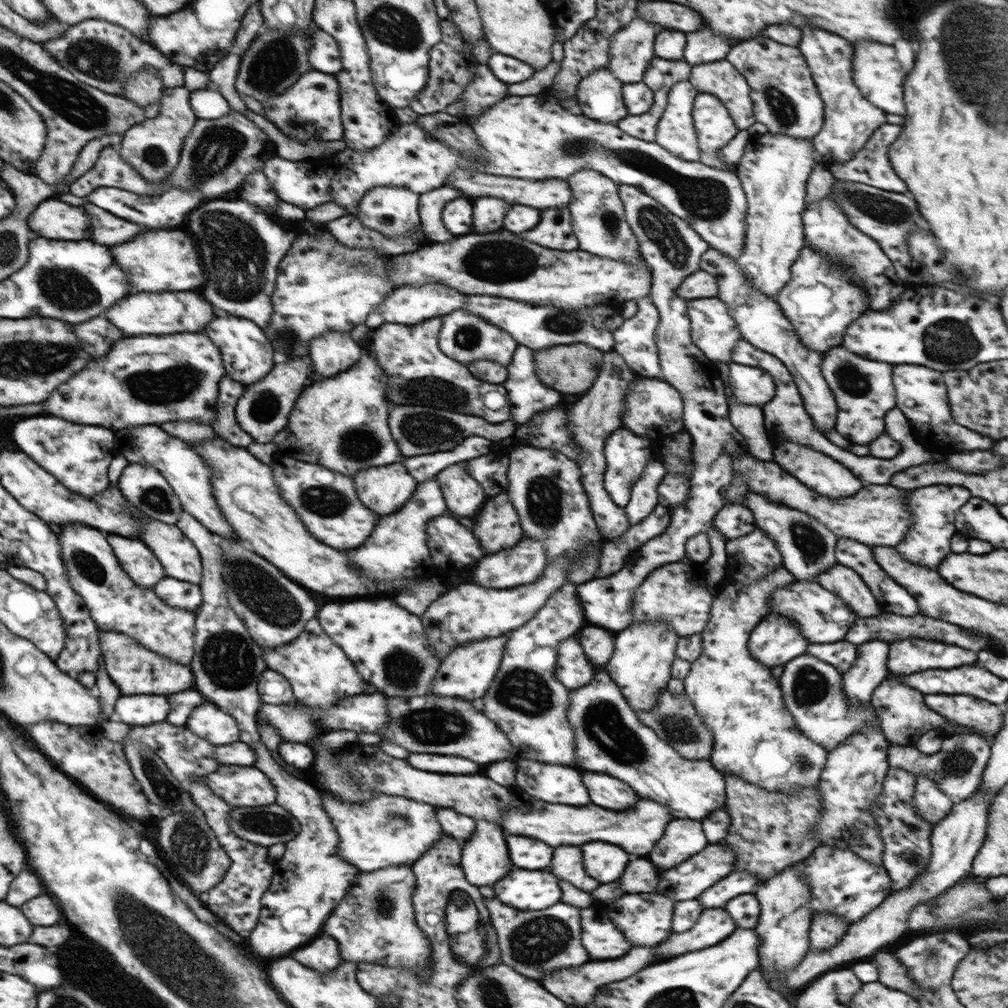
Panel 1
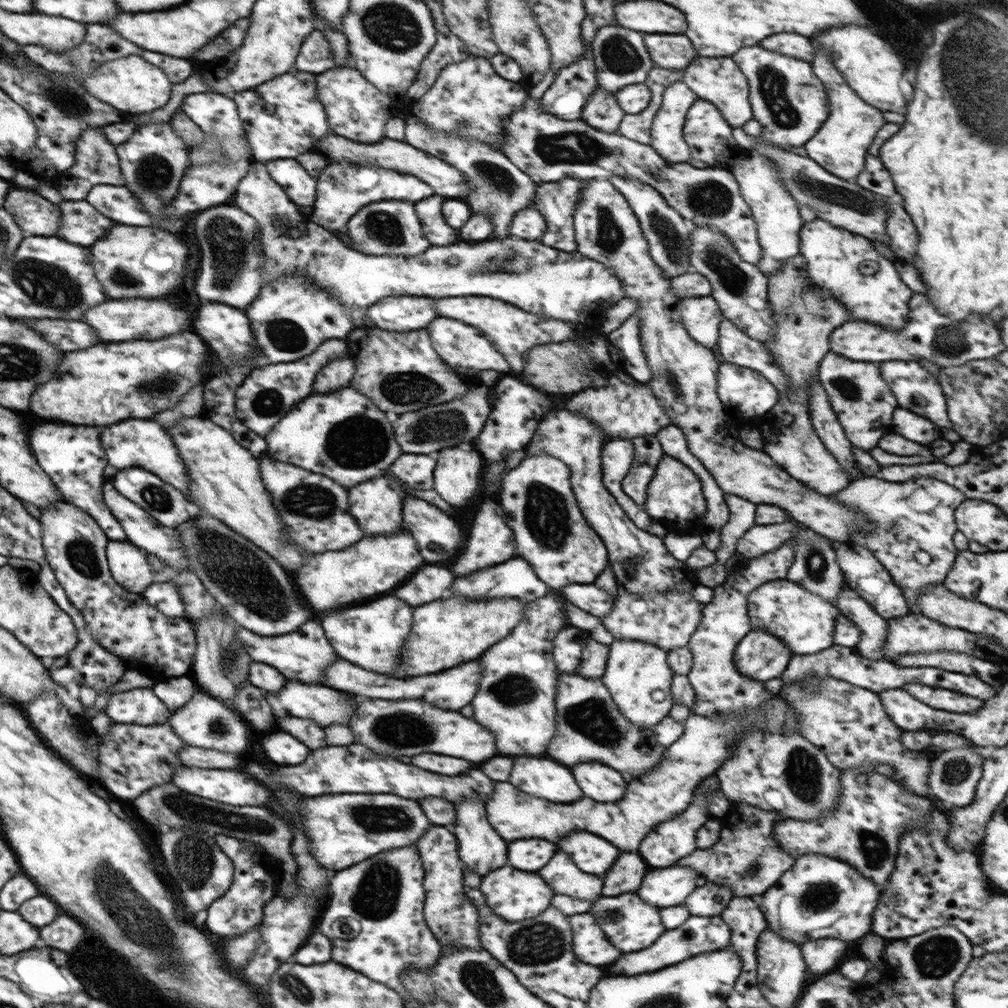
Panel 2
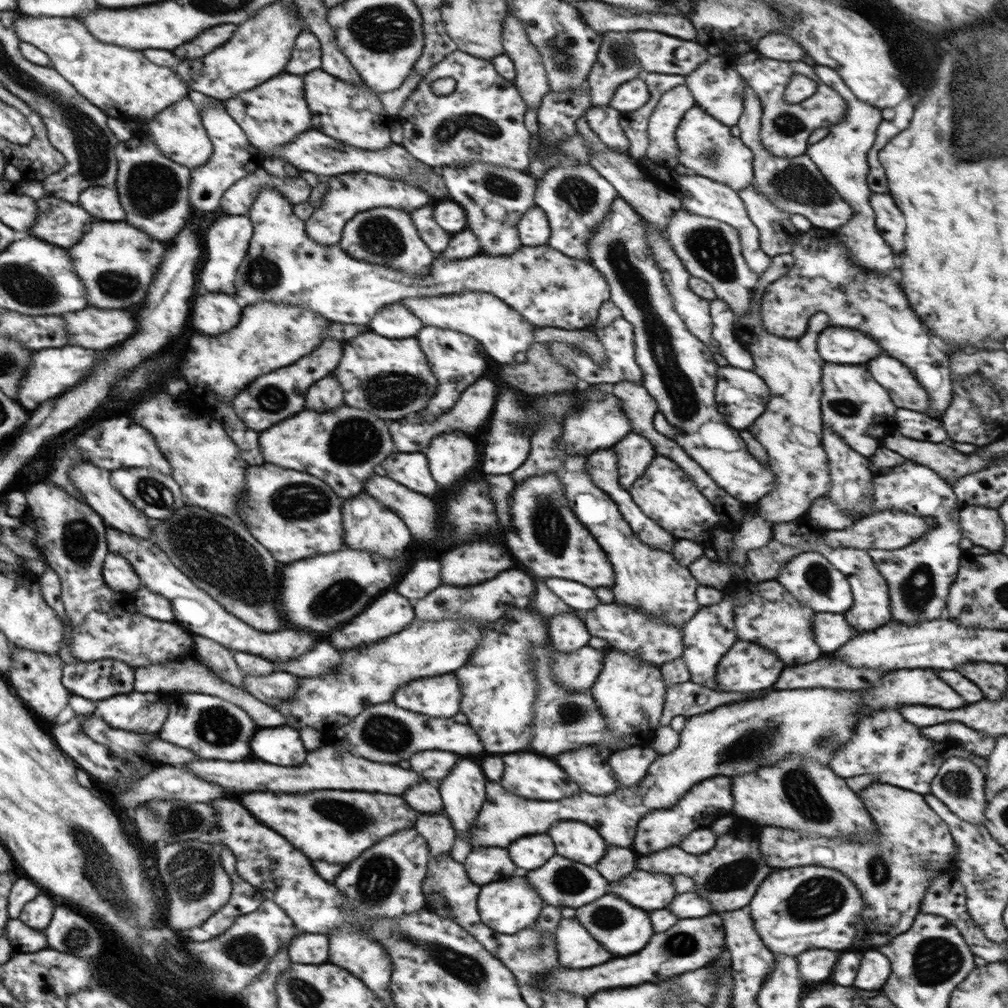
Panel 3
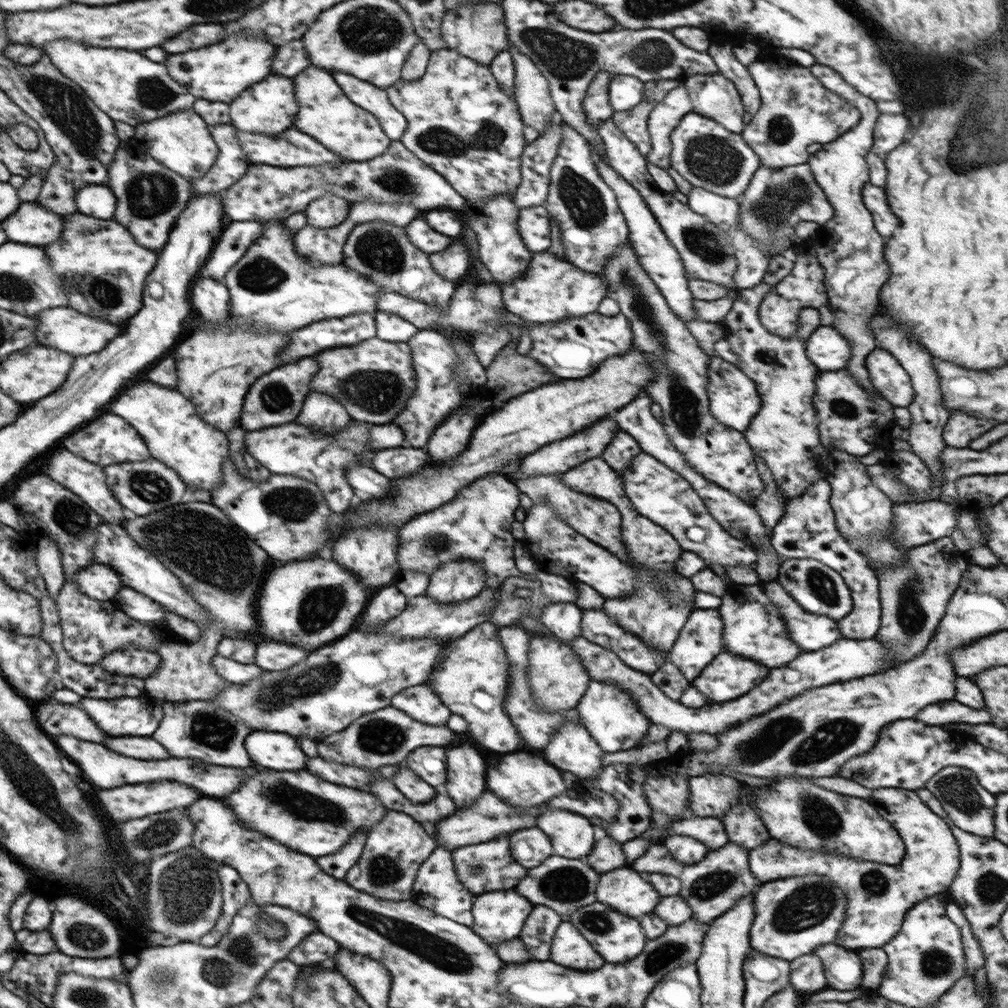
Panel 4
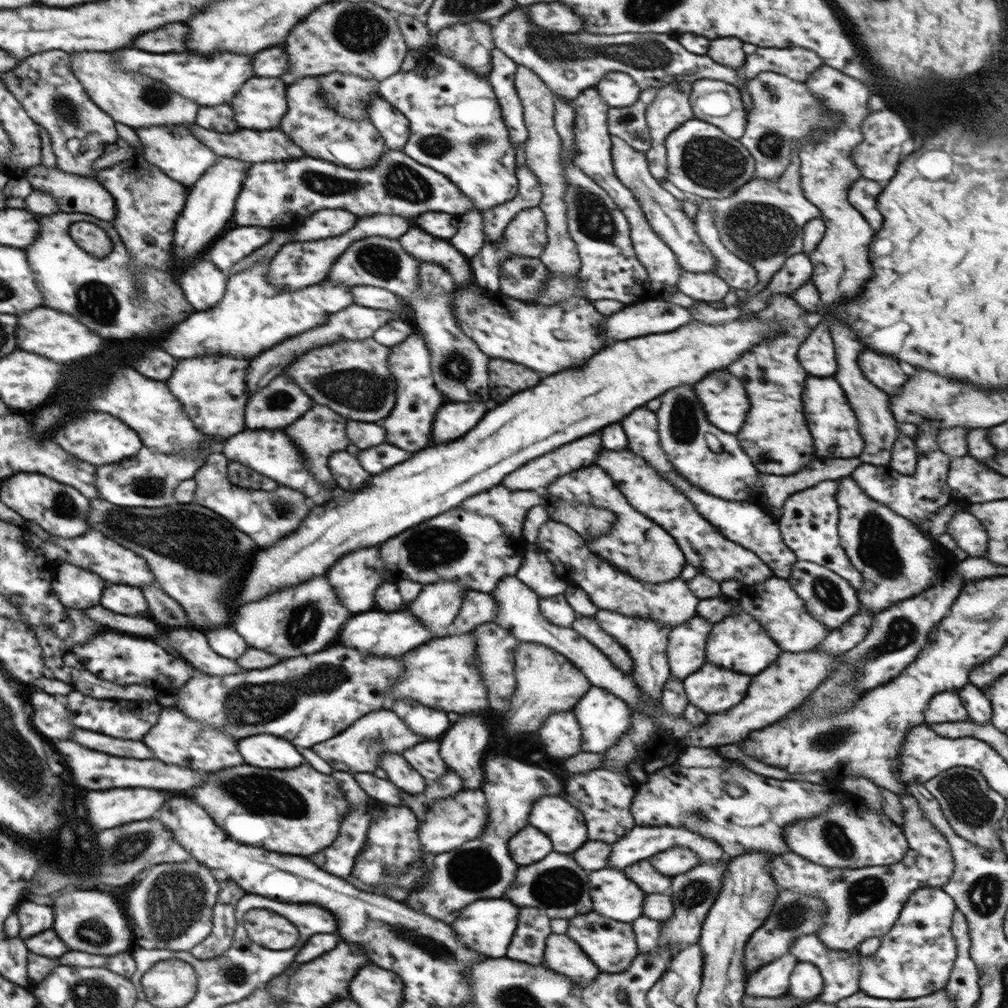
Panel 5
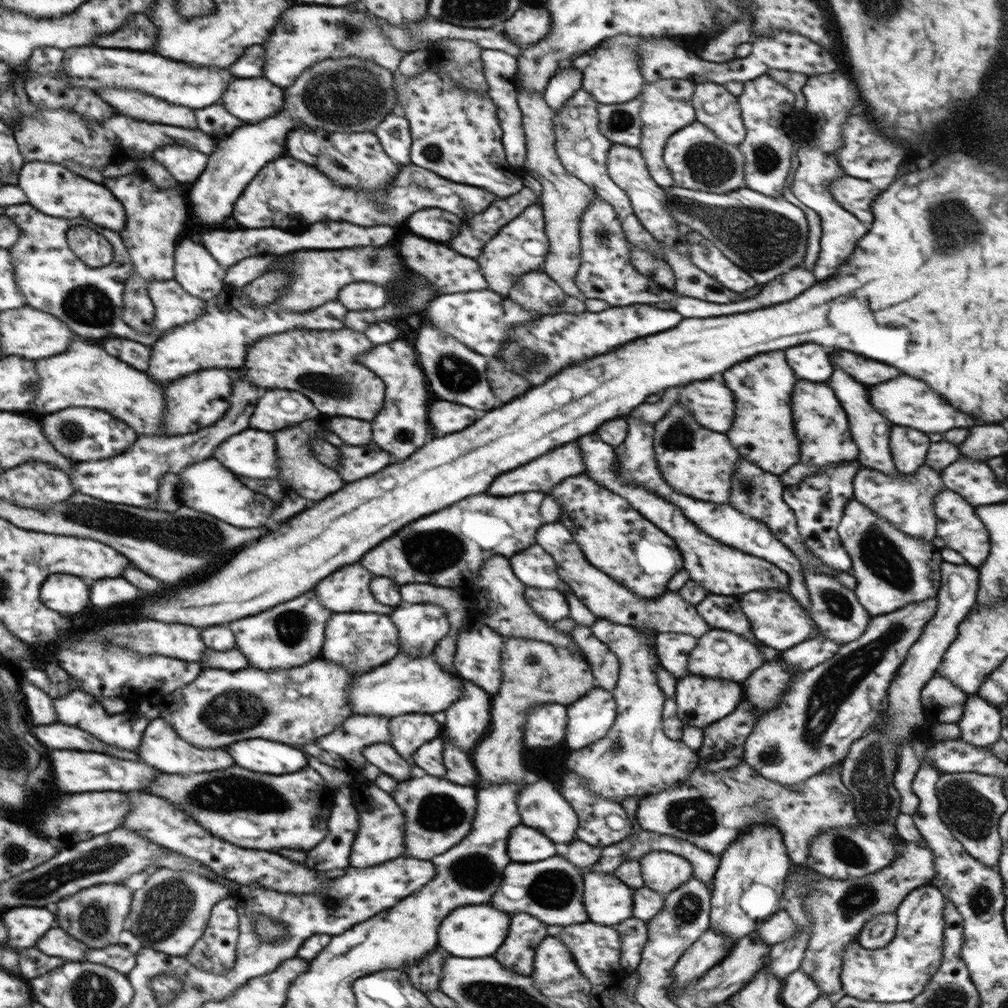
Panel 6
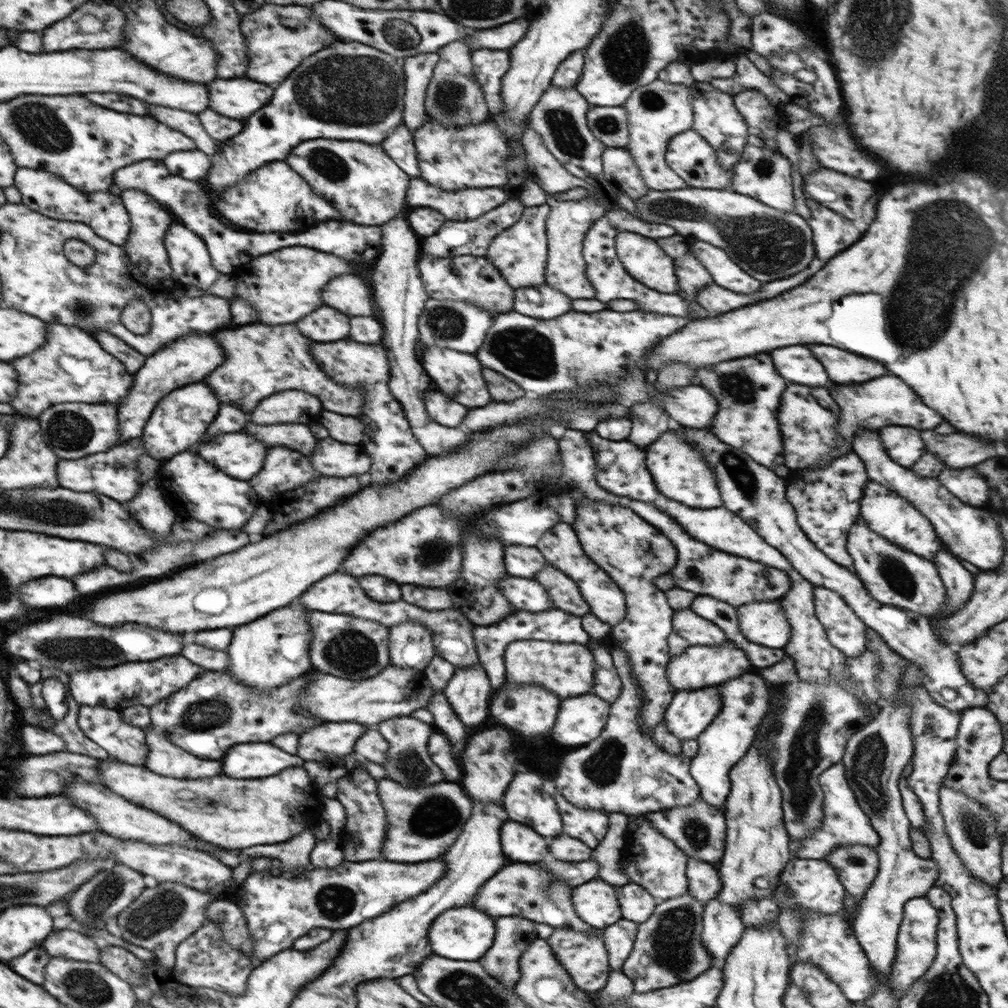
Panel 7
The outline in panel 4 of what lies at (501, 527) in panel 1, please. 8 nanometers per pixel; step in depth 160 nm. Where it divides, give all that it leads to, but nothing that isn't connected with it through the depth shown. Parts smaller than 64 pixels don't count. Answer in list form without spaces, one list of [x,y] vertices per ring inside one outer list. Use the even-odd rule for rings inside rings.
[[[453,560],[429,575],[425,596],[439,604],[455,604],[474,598],[486,586],[484,568],[474,561]]]

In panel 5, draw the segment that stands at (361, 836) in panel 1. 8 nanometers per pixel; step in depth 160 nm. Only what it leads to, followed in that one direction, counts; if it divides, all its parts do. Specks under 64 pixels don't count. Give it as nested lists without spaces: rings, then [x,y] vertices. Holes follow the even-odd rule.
[[[302,764],[296,770],[266,770],[256,766],[234,766],[207,776],[206,782],[190,789],[188,798],[200,804],[232,840],[260,846],[272,852],[310,856],[330,846],[338,836],[338,824],[348,801],[332,776]]]

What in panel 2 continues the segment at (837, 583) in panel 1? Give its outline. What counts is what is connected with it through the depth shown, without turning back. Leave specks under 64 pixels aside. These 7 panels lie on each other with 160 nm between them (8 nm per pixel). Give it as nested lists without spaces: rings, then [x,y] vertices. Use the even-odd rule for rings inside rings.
[[[847,584],[836,602],[839,612],[848,617],[860,630],[860,640],[855,649],[870,658],[882,660],[884,643],[887,637],[888,620],[884,620],[855,590]]]

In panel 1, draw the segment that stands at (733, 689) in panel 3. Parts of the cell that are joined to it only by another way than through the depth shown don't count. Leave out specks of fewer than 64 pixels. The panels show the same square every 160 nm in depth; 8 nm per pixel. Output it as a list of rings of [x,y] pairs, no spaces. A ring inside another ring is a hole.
[[[769,612],[750,633],[747,647],[756,660],[771,668],[806,653],[809,644],[795,622]]]

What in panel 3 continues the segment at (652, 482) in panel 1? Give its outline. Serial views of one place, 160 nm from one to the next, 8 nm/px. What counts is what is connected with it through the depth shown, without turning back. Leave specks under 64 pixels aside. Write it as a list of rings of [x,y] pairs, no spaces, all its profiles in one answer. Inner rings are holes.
[[[628,433],[622,442],[614,446],[614,452],[618,455],[619,484],[626,490],[630,490],[646,472],[652,459],[658,456],[652,443],[636,433]]]

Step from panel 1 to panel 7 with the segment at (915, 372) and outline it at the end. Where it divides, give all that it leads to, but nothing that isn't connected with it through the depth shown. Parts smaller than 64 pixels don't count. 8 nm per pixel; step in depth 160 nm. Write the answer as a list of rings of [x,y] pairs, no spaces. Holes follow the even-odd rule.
[[[810,344],[808,346],[812,354],[822,362],[832,382],[838,384],[856,384],[856,382],[868,382],[888,374],[882,364],[857,354],[850,354],[844,350],[838,350],[834,346],[824,344]]]

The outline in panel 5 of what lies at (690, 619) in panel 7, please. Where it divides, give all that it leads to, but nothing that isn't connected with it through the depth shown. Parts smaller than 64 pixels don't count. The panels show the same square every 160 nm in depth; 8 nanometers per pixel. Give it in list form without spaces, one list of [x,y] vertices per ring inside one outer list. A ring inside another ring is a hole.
[[[549,520],[539,528],[534,542],[551,561],[558,579],[584,590],[590,600],[602,610],[615,611],[631,618],[647,618],[662,626],[674,628],[688,622],[697,614],[701,601],[691,593],[687,581],[673,578],[668,582],[642,582],[619,567],[600,559],[590,551],[584,537],[567,524]]]

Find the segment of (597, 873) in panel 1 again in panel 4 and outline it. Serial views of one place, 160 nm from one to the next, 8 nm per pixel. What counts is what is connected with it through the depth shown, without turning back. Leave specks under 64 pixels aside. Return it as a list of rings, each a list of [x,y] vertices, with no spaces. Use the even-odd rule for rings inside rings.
[[[544,810],[540,812],[536,826],[550,836],[554,854],[558,856],[583,860],[596,842],[593,824],[574,812]]]

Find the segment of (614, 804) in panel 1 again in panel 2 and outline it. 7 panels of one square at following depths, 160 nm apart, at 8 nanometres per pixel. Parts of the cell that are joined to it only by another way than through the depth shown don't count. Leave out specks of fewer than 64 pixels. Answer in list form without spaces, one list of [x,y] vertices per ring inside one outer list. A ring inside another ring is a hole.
[[[588,761],[572,765],[578,786],[598,802],[614,802],[624,796],[628,780],[601,762]]]

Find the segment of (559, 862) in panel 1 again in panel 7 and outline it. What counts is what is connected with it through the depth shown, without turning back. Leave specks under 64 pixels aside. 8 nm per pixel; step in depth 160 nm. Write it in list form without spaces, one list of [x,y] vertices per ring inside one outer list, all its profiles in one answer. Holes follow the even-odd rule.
[[[512,864],[512,866],[504,866],[496,876],[484,882],[472,906],[495,919],[510,916],[523,917],[534,923],[546,924],[553,929],[572,929],[586,935],[595,934],[596,930],[586,925],[576,915],[570,892],[572,888],[554,880],[552,874],[540,870],[536,864]]]

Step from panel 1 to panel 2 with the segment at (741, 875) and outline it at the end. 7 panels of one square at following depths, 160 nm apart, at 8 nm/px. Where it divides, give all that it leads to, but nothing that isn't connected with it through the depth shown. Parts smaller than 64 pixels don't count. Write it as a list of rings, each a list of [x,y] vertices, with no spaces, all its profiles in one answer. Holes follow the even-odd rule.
[[[708,882],[704,886],[696,887],[683,904],[691,915],[714,917],[726,909],[733,897],[727,886]]]

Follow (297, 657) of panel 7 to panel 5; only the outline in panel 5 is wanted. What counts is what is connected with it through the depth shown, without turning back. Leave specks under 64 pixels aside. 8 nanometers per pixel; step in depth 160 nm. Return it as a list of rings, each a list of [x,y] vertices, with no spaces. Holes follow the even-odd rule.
[[[326,574],[297,586],[287,586],[262,600],[235,608],[230,626],[249,647],[272,652],[282,661],[320,652],[335,644],[341,626],[350,616],[333,588]]]

